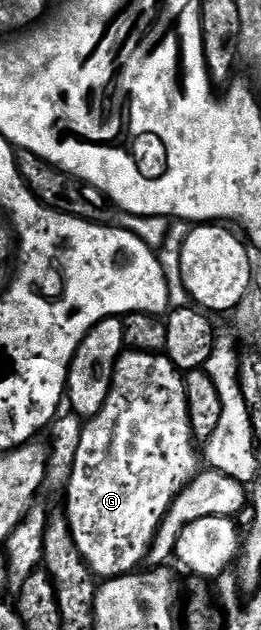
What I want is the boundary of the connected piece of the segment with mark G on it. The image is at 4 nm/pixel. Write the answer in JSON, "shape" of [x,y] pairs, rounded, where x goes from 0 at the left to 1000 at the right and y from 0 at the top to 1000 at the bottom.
{"shape":[[[487,556],[441,581],[395,648],[318,676],[291,738],[276,738],[276,757],[245,781],[245,816],[276,859],[291,859],[291,871],[356,913],[391,922],[441,919],[525,908],[563,892],[605,837],[667,792],[766,748],[759,729],[766,735],[766,716],[728,678],[701,590],[632,562]]]}

